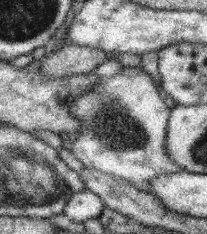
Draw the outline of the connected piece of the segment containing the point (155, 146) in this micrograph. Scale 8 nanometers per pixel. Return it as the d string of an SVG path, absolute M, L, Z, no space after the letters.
M141 65L137 67L122 66L120 72L111 77L101 78L88 91L70 102L69 115L73 116L73 119L77 119L77 123L81 123L76 130L77 136L71 142L70 151L85 169L95 169L124 178L131 186L150 192L149 181L167 173L181 171L174 162L170 161L168 154L164 151L166 125L170 110L171 108L163 103L163 96L159 95L153 80L143 71Z

